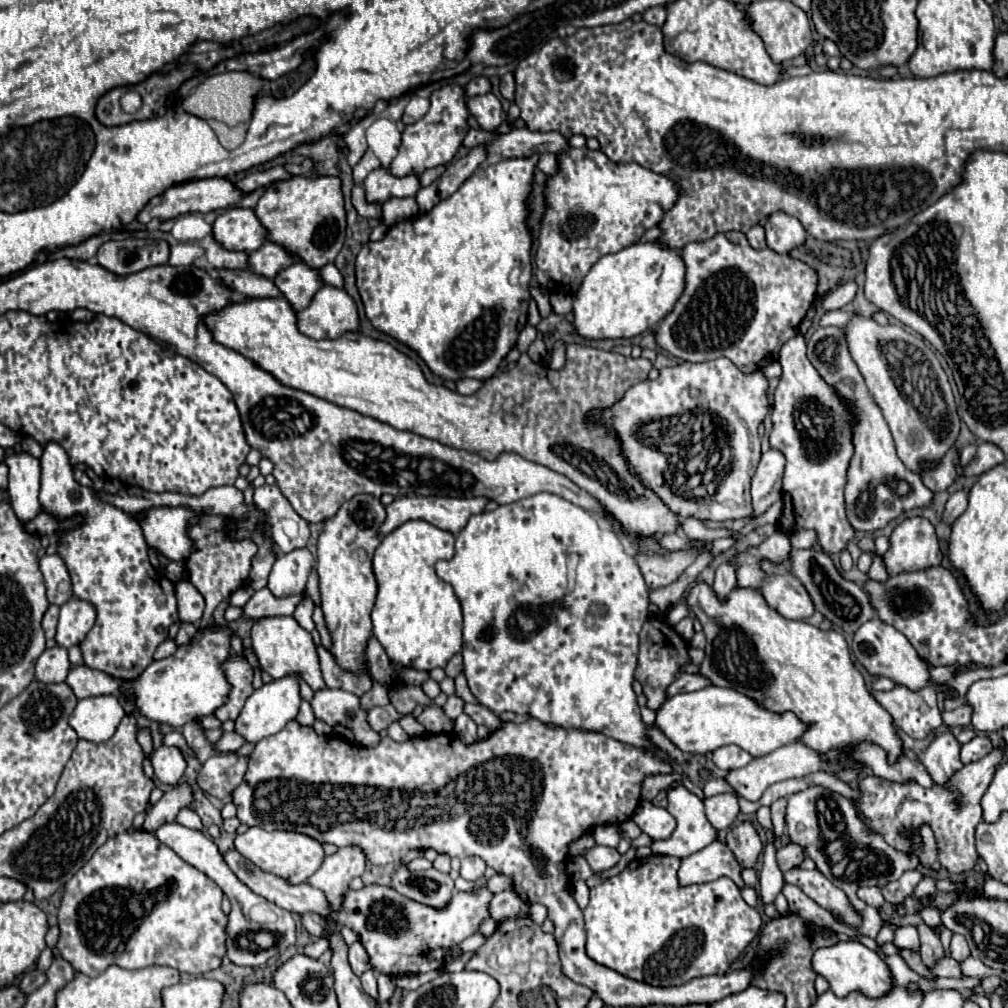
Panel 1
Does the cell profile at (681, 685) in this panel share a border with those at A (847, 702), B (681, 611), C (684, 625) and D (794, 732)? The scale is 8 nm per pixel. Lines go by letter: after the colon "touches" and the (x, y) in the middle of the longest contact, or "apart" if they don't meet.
A: touches (705, 677)
B: apart
C: apart
D: touches (688, 691)

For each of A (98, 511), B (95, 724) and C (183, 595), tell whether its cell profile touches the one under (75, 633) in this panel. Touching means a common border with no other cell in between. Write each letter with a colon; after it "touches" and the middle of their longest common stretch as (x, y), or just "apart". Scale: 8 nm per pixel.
A: touches (95, 615)
B: apart
C: apart

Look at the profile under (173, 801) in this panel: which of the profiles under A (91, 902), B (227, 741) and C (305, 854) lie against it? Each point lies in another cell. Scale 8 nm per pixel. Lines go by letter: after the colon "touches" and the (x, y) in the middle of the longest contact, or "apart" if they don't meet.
A: touches (147, 831)
B: apart
C: apart

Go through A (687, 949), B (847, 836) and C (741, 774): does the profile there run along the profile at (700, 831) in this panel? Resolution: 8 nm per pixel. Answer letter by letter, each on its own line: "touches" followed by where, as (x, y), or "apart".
A: touches (666, 855)
B: apart
C: apart

